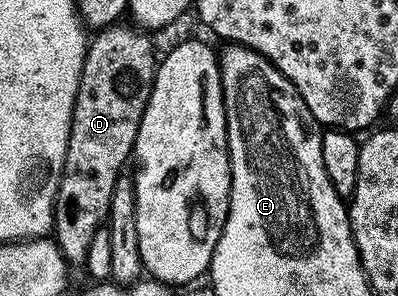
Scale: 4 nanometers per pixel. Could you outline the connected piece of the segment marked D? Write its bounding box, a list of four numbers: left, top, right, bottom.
[53,22,158,268]

